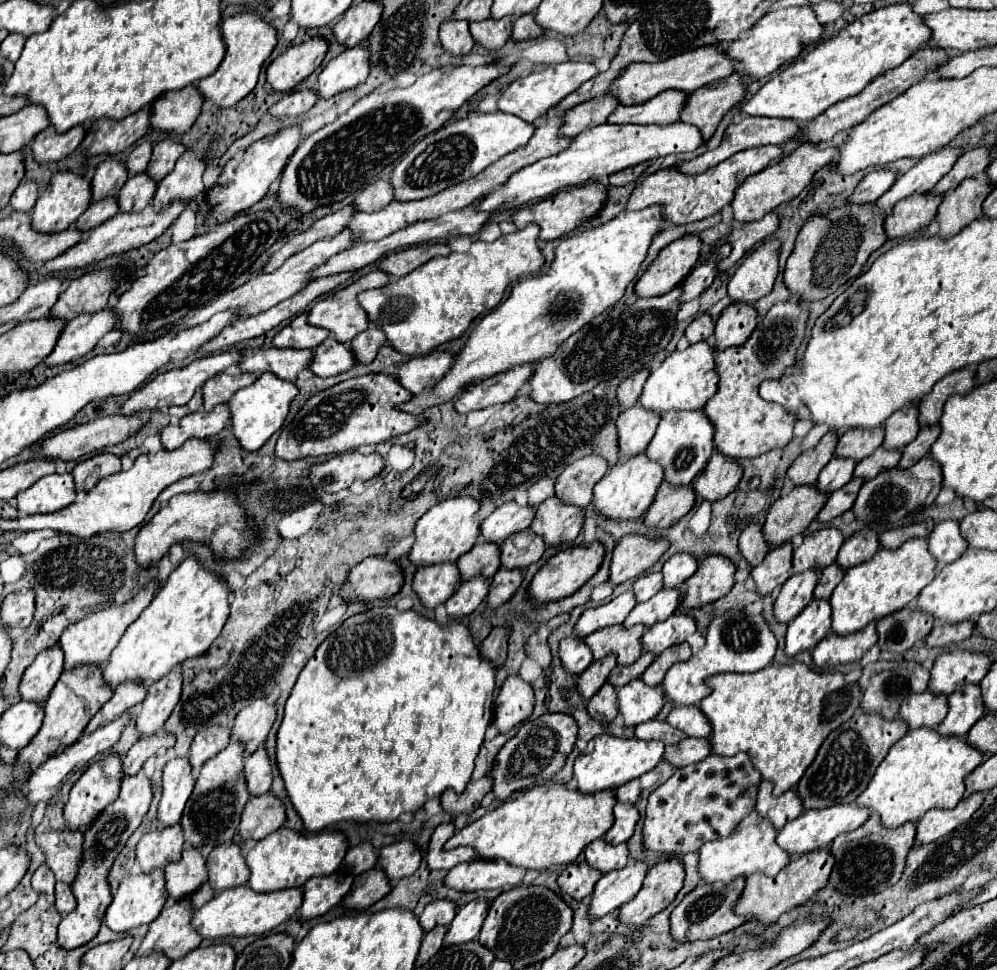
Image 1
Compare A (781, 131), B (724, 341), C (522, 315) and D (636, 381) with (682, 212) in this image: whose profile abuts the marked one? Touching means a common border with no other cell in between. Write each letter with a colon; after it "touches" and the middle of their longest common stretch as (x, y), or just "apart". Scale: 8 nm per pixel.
A: touches (727, 158)
B: apart
C: touches (650, 205)
D: apart

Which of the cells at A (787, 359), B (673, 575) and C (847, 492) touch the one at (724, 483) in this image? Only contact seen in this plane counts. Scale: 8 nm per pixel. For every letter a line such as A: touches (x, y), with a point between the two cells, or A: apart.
A: touches (725, 456)
B: apart
C: apart

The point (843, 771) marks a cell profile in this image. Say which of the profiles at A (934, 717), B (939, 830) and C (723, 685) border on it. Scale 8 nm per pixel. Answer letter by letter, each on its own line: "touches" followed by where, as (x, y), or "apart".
A: touches (904, 722)
B: apart
C: touches (821, 744)

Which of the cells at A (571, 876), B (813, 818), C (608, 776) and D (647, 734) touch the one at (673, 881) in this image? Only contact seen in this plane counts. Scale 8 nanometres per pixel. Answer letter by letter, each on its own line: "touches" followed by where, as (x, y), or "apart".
A: apart
B: apart
C: apart
D: apart

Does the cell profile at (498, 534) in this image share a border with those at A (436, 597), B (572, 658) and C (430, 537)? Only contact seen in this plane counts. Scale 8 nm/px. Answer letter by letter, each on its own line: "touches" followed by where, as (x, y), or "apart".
A: apart
B: apart
C: touches (479, 530)

